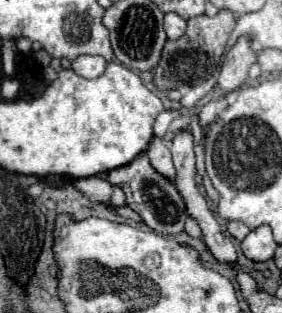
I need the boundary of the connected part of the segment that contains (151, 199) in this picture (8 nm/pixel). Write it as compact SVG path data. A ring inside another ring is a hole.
M146 153L138 155L132 163L124 165L124 167L120 167L116 171L108 171L106 175L100 175L100 177L104 177L106 181L122 187L124 193L126 193L128 207L132 207L144 219L144 223L150 229L154 229L156 233L162 233L162 235L178 235L178 233L184 231L184 221L188 217L184 199L182 199L182 195L178 193L178 189L174 187L172 181L164 179L162 175L158 175L154 171L154 167L150 165Z

